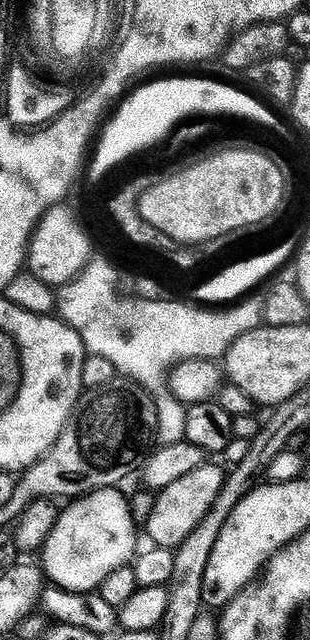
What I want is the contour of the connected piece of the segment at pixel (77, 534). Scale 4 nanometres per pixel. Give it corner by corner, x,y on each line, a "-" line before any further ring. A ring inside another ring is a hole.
107,487
104,491
93,491
90,495
68,502
60,510
57,525
41,552
42,570
50,582
52,579
56,583
52,583
56,588
72,593
98,592
99,588
103,586
103,582
114,571
128,566
136,558
135,526
137,526
137,520
133,514
132,504
121,492
122,490
113,487

